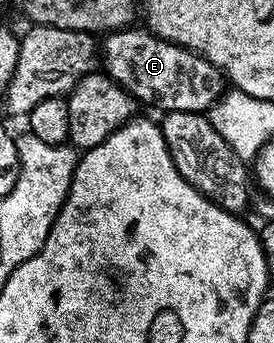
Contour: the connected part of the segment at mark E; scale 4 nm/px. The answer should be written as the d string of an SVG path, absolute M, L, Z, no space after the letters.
M133 26L124 28L121 32L109 32L103 40L103 71L141 105L153 104L154 107L161 108L161 113L164 114L207 113L225 91L226 81L223 75L213 64L206 62L206 58L189 48L166 42L143 27Z

